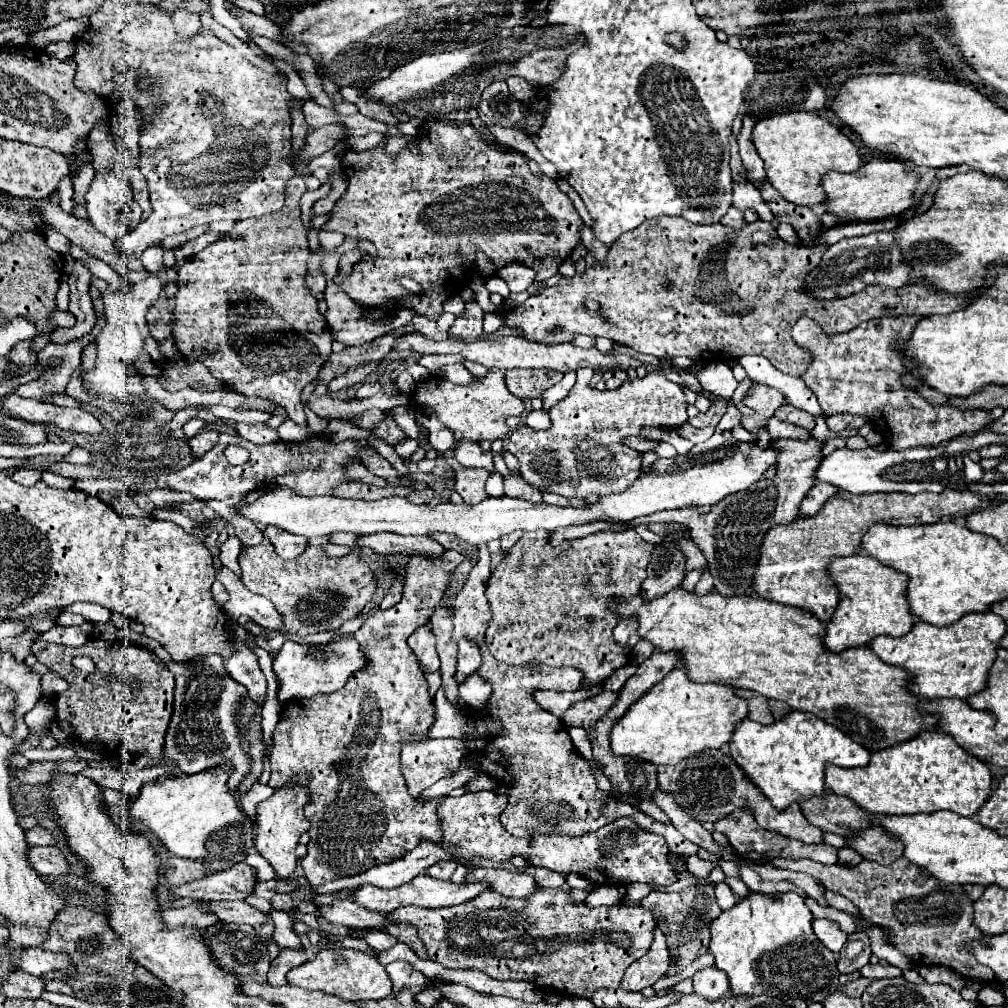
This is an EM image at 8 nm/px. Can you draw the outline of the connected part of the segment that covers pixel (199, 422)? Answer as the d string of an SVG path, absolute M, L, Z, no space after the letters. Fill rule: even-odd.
M194 417L183 426L183 432L186 433L187 441L196 435L205 425L205 421L199 417Z

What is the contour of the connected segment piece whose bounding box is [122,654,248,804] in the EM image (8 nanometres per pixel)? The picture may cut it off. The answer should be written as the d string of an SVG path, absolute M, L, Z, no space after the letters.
M208 654L208 656L196 656L188 662L168 662L168 670L176 678L176 690L174 690L174 714L166 734L164 760L158 766L154 766L152 758L138 758L134 764L126 768L126 780L122 792L128 798L128 804L136 800L140 788L146 782L152 782L160 776L168 776L170 774L168 770L172 766L176 774L198 774L214 766L228 764L232 768L232 776L226 782L230 790L236 790L238 784L244 780L244 774L248 774L248 752L240 744L238 728L234 724L236 706L246 690L244 686L240 686L236 680L230 678L230 674L224 668L222 656Z

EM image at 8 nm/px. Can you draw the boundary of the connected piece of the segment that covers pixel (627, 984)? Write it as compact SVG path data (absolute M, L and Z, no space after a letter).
M656 928L654 942L652 942L648 954L642 956L636 964L628 966L628 970L624 972L620 988L640 992L642 988L652 986L658 978L662 978L664 972L668 970L668 964L670 964L670 956L668 956L664 934Z

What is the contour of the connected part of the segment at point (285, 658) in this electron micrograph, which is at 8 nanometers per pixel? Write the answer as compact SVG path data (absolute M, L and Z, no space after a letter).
M340 638L336 642L320 646L308 646L286 640L272 662L274 674L278 678L278 700L284 702L292 698L312 698L316 694L340 690L346 678L360 666L364 666L364 658L354 638Z

